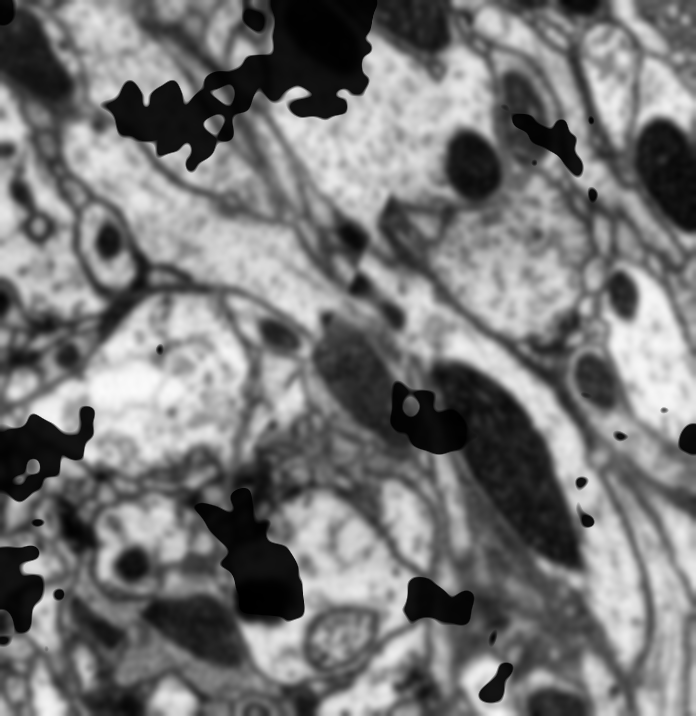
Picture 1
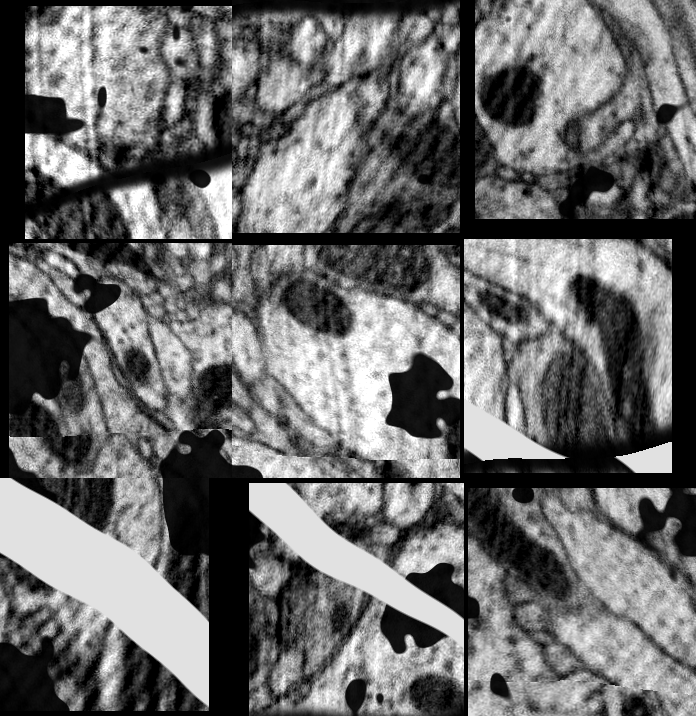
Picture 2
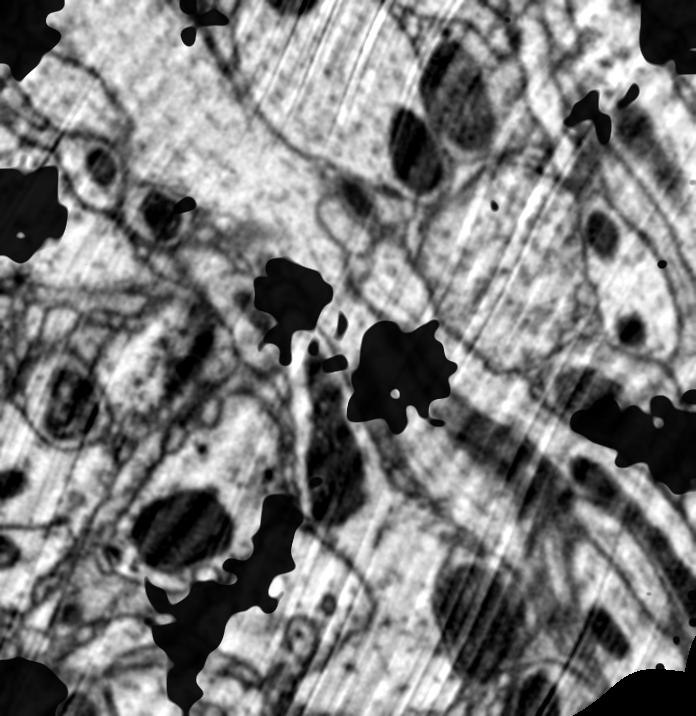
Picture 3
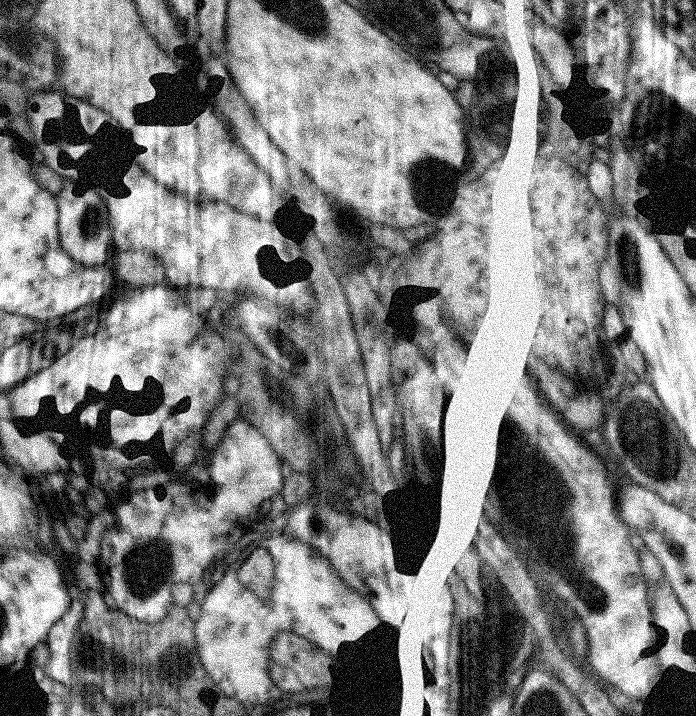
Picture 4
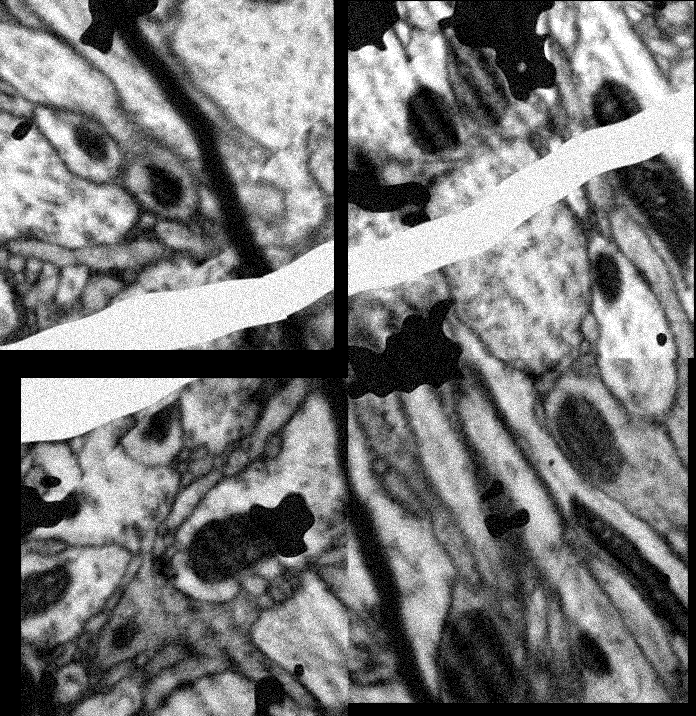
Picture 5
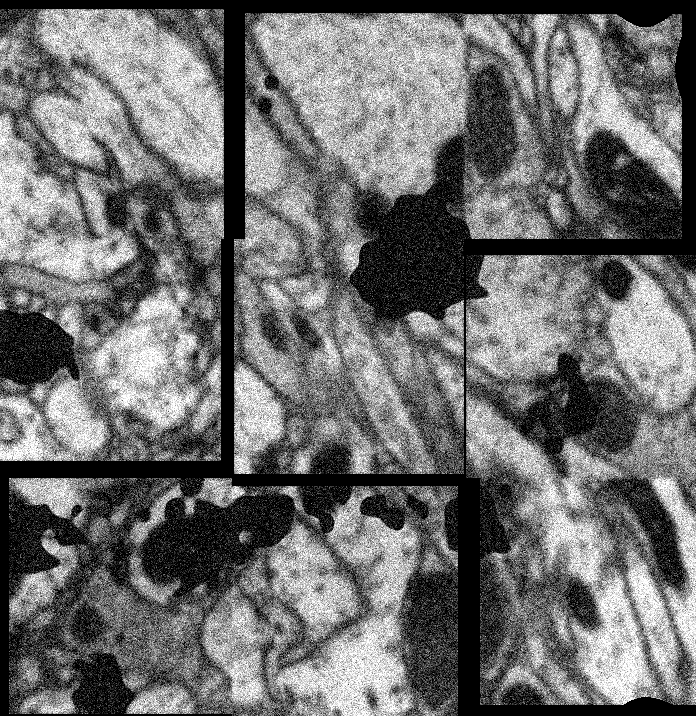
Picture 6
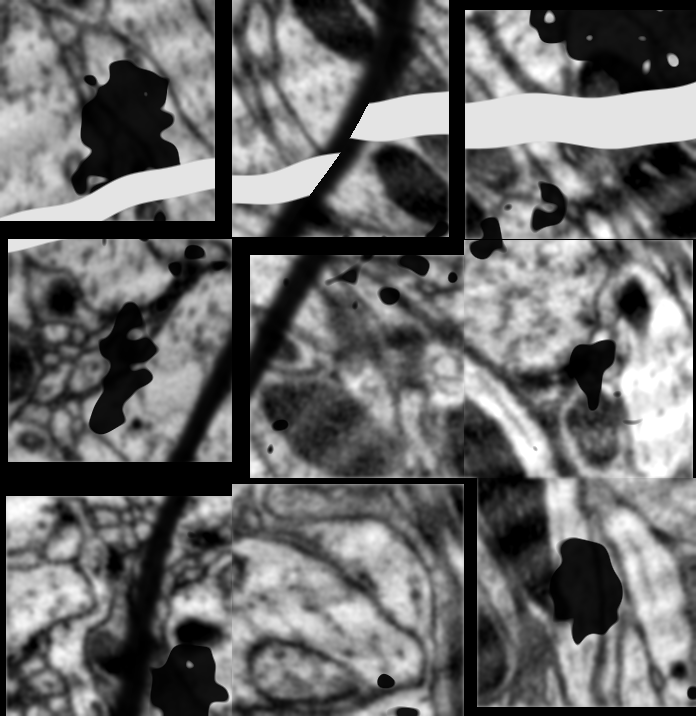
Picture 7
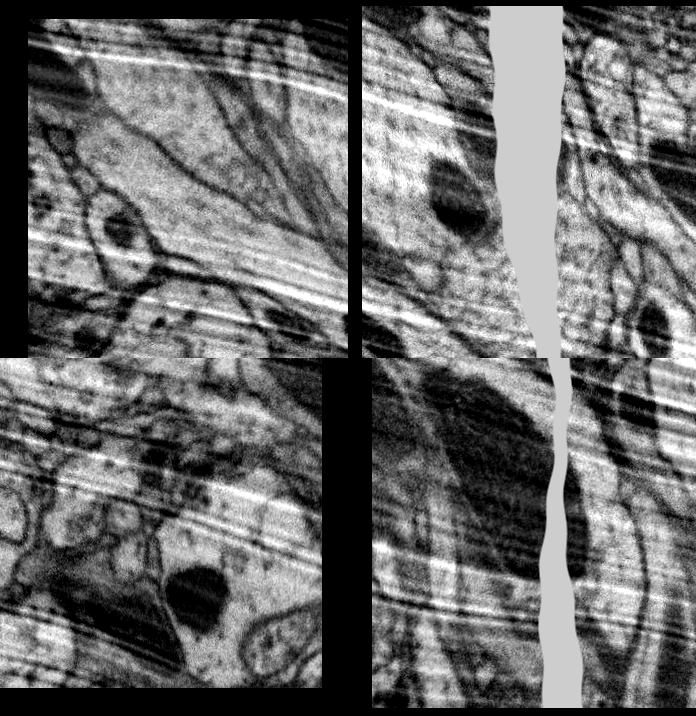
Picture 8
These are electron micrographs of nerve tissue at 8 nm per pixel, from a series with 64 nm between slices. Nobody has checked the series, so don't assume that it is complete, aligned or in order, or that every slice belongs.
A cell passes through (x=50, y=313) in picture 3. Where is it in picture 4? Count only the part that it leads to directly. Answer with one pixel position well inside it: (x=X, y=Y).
(x=14, y=368)

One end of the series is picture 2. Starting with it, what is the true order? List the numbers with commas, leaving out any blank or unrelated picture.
2, 8, 1, 7, 4, 6, 5, 3

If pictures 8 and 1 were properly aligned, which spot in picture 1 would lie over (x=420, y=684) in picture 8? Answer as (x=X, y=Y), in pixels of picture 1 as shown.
(x=444, y=650)

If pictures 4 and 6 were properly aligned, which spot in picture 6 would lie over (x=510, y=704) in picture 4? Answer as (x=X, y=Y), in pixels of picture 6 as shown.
(x=492, y=693)

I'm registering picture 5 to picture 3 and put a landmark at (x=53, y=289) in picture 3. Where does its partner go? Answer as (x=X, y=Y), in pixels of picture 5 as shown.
(x=66, y=247)

